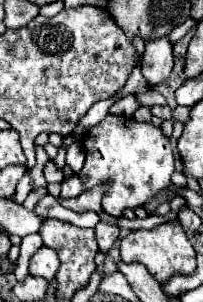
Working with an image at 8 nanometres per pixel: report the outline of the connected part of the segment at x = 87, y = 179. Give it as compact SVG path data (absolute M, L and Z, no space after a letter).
M111 116L93 126L83 140L85 166L79 172L85 190L93 188L103 180L111 180L113 186L103 196L103 212L109 216L123 216L127 208L139 208L149 202L155 194L171 186L171 174L175 172L173 142L163 134L161 128L151 122L137 122L133 118Z

